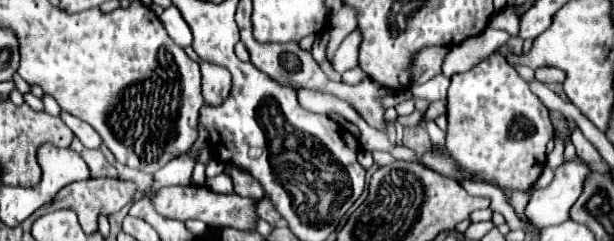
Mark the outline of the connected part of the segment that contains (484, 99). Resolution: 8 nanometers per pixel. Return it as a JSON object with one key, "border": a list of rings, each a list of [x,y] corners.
{"border":[[[499,52],[471,70],[451,76],[447,120],[447,152],[461,168],[503,190],[527,192],[533,188],[541,176],[541,162],[545,162],[545,144],[553,138],[553,124],[545,104]]]}

